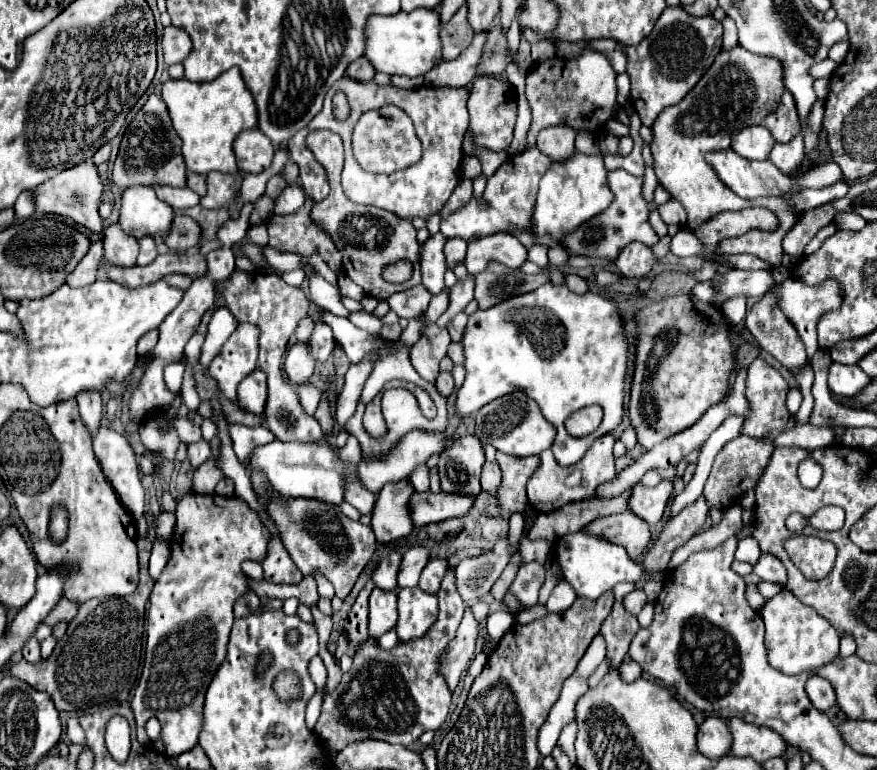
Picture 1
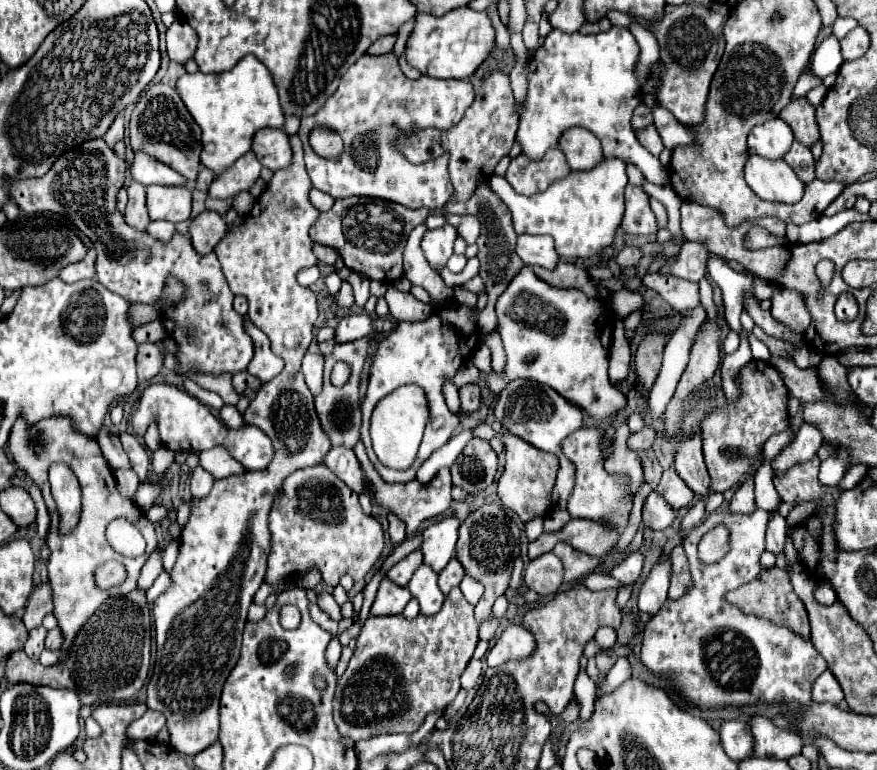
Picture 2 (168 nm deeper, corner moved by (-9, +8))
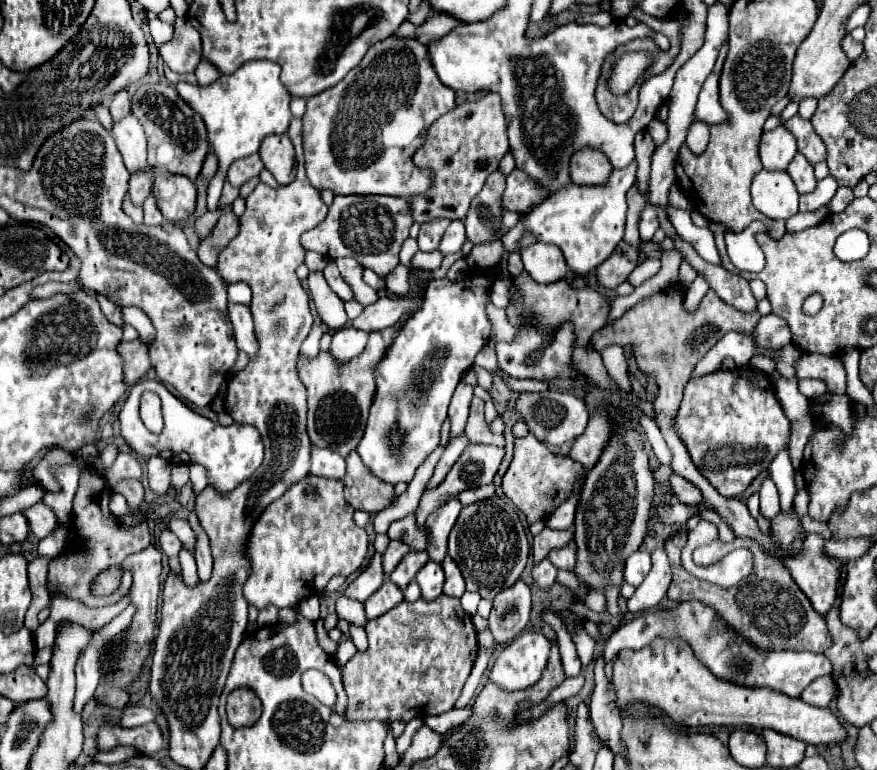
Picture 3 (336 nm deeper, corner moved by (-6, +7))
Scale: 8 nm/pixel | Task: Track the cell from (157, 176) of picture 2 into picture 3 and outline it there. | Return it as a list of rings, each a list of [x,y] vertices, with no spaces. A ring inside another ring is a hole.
[[[127,116],[121,122],[115,122],[113,136],[131,174],[151,170],[147,164],[147,138],[143,134],[143,126],[139,126],[139,120],[135,116]]]

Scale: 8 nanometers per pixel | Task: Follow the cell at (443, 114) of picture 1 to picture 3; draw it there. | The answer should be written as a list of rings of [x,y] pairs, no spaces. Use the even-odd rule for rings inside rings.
[[[385,38],[383,42],[371,46],[371,50],[367,50],[367,54],[363,56],[363,60],[333,88],[327,88],[323,94],[317,94],[315,98],[307,100],[307,110],[303,114],[303,150],[305,150],[305,170],[307,170],[307,178],[309,182],[317,188],[317,190],[333,190],[335,196],[339,194],[359,194],[359,196],[369,196],[369,194],[385,194],[385,196],[397,196],[397,198],[405,198],[411,200],[413,196],[425,194],[433,184],[435,184],[435,172],[431,172],[429,168],[419,168],[413,164],[413,154],[415,150],[423,144],[425,134],[429,130],[429,126],[443,114],[451,112],[455,108],[455,90],[443,86],[427,58],[427,48],[425,44],[419,44],[417,40],[411,38]]]

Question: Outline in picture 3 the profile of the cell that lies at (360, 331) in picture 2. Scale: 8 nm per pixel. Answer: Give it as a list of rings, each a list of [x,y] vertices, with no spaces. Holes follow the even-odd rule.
[[[387,296],[387,298],[379,298],[375,304],[365,306],[365,310],[361,312],[361,316],[357,316],[351,326],[363,332],[373,332],[373,330],[383,330],[387,326],[393,326],[401,320],[401,316],[405,316],[409,310],[419,308],[421,306],[421,296],[415,298],[395,298],[395,296]]]

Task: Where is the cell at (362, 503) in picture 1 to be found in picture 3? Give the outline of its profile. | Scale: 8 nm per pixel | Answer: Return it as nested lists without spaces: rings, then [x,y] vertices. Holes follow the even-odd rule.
[[[313,446],[313,452],[311,452],[311,474],[341,480],[345,476],[345,458],[335,454],[333,450],[323,450],[323,448]]]

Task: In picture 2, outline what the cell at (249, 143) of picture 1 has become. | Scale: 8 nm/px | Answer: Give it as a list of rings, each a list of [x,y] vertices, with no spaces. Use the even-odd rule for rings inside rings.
[[[262,129],[254,135],[254,145],[252,151],[256,153],[258,161],[272,169],[286,169],[292,161],[292,149],[290,141],[284,129]]]

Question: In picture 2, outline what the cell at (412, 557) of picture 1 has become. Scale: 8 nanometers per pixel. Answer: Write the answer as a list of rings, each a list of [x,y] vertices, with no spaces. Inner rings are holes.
[[[444,517],[432,523],[428,529],[424,529],[424,541],[422,541],[424,563],[430,565],[436,573],[440,573],[454,557],[458,527],[460,527],[458,517]]]

